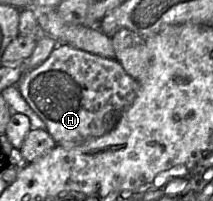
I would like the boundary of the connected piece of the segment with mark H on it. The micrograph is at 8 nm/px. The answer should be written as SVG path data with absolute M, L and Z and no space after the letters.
M58 44L38 67L26 72L16 85L35 114L45 123L46 131L57 145L83 144L111 131L124 112L133 104L139 83L116 59L109 59L81 49Z

